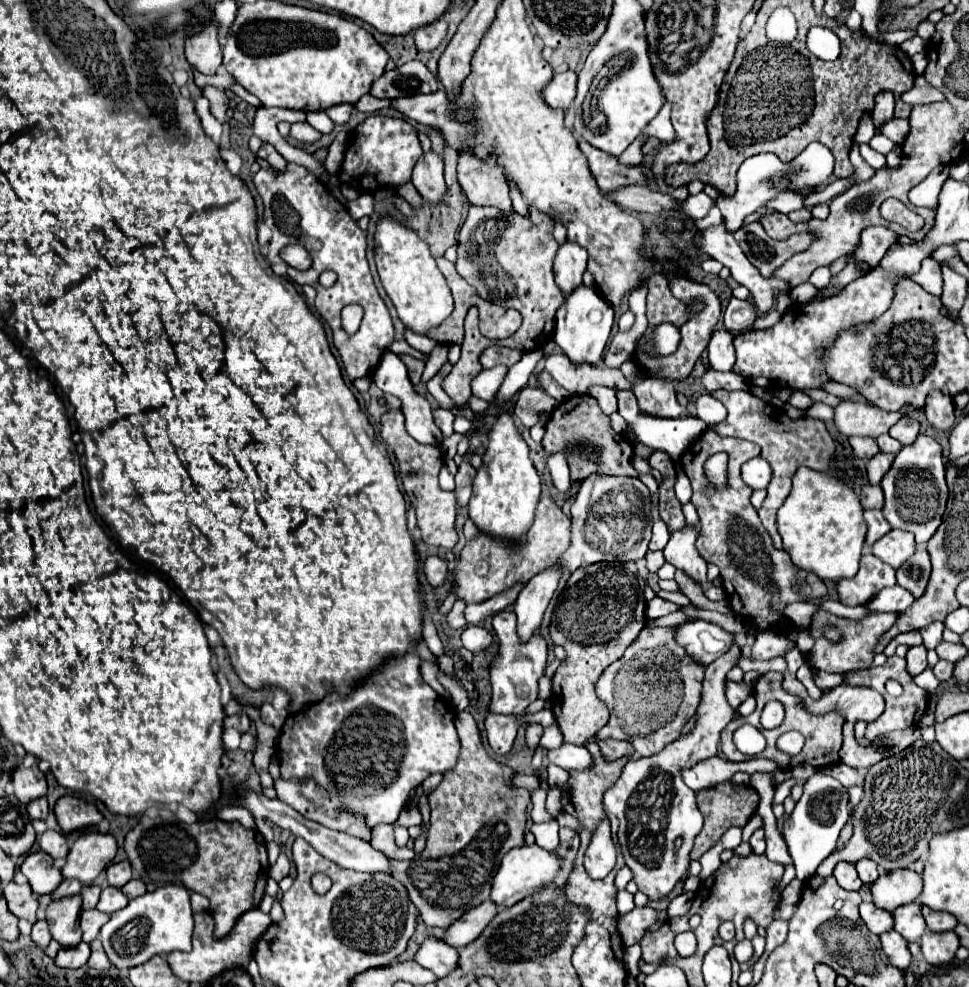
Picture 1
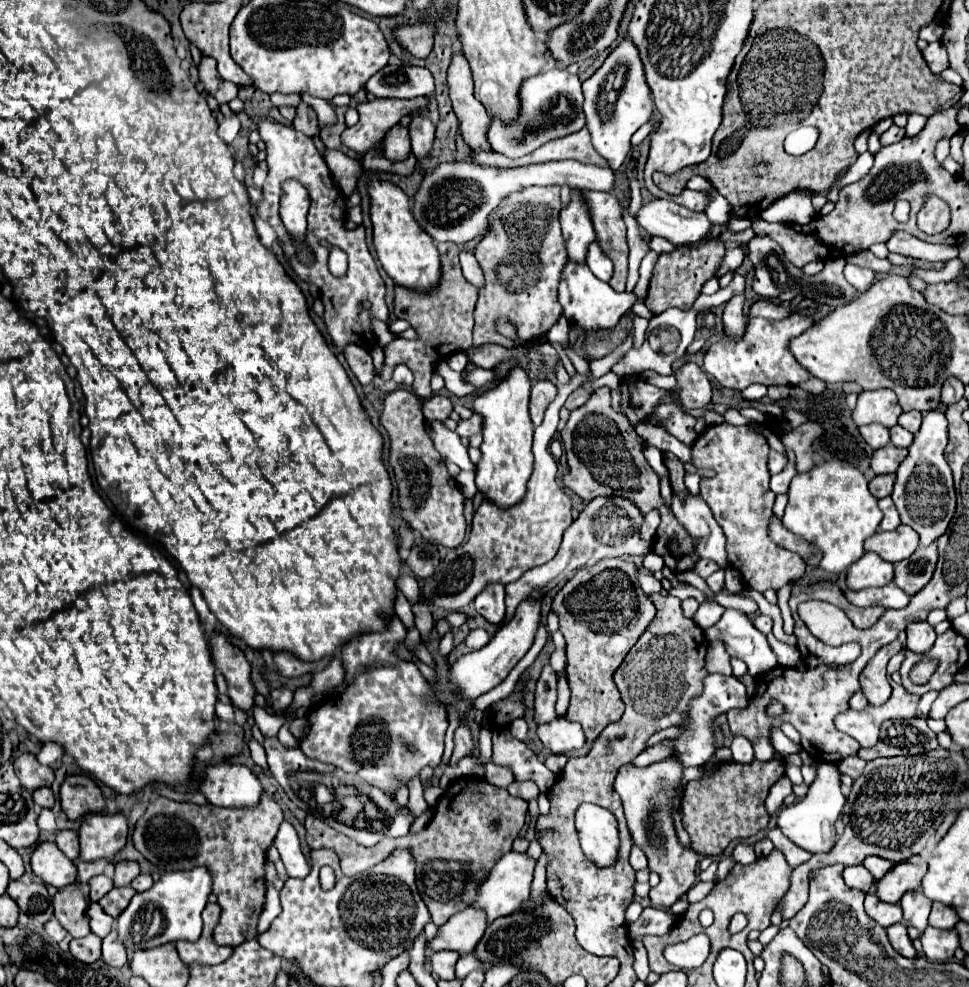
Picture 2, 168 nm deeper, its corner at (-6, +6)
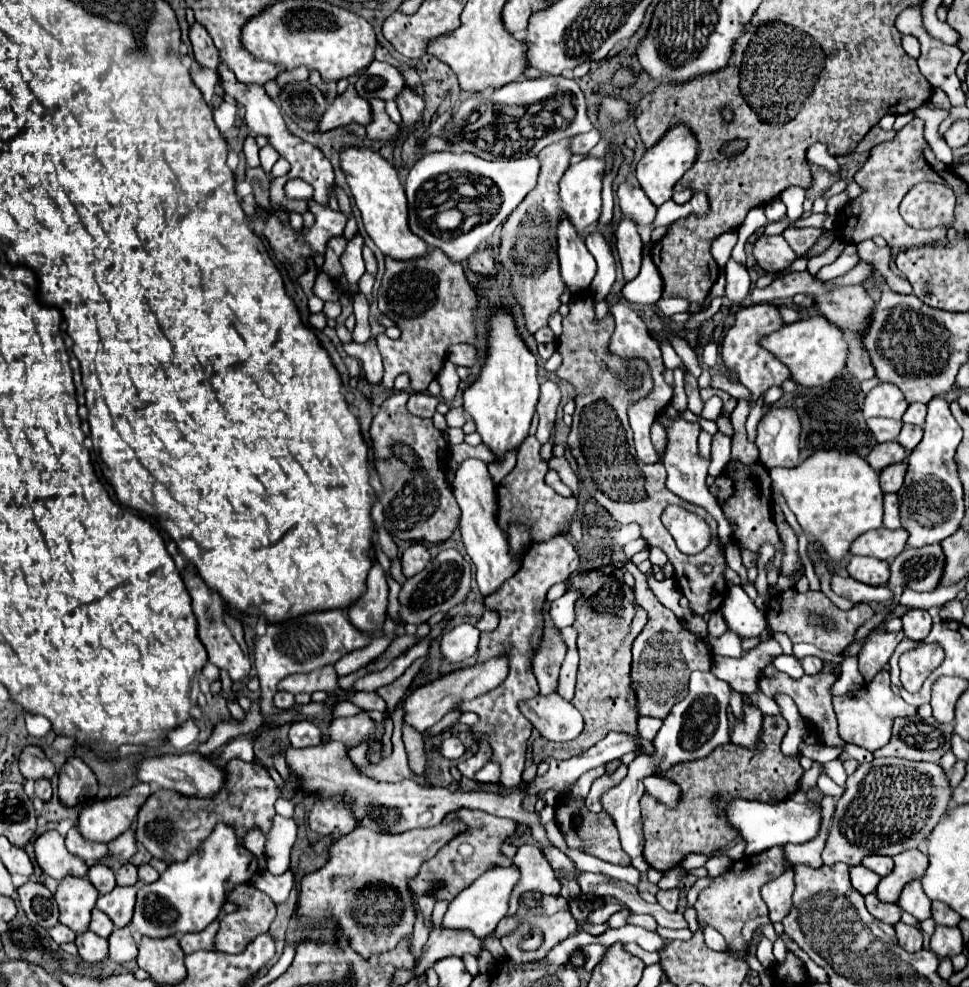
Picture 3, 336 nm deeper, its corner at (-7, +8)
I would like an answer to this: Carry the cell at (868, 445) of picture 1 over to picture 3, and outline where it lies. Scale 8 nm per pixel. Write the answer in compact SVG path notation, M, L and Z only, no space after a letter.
M871 418L867 420L867 428L875 434L877 442L891 442L897 440L897 434L901 432L901 422L889 418Z

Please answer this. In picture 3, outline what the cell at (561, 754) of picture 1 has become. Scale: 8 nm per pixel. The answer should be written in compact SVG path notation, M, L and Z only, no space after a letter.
M551 694L547 698L535 696L521 702L519 708L547 740L569 742L575 740L583 730L583 716L571 702L559 698L559 694Z

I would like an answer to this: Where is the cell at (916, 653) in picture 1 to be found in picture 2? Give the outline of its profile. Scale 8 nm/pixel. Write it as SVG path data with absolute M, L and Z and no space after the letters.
M926 620L908 624L906 634L908 634L906 648L910 648L912 652L918 652L918 654L926 652L934 644L934 640L936 640L936 632L934 632L934 628Z

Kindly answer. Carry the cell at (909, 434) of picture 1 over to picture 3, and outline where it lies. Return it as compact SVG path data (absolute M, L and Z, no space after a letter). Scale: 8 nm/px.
M909 404L909 408L903 414L903 422L923 426L925 424L925 416L927 416L927 406L925 404Z

